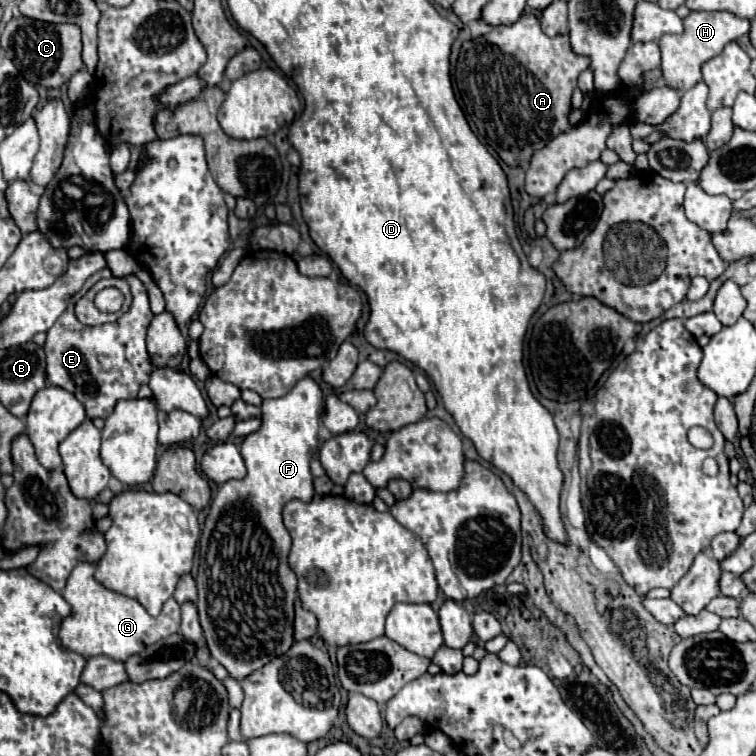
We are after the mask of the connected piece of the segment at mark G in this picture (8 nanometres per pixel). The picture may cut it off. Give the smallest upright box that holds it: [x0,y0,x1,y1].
[59,562,181,662]

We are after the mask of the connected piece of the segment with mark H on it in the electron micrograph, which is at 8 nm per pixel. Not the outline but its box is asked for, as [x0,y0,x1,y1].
[659,12,749,92]

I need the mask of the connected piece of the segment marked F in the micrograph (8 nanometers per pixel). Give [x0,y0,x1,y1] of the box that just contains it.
[195,376,321,682]

